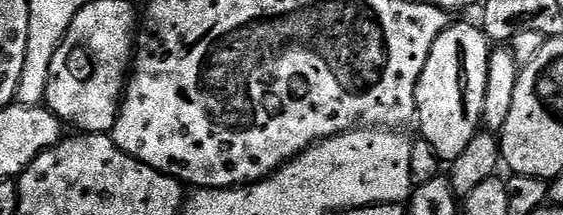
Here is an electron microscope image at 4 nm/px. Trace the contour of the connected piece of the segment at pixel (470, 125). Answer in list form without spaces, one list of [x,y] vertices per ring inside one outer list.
[[[452,22],[433,41],[429,61],[415,86],[415,119],[422,142],[434,149],[440,160],[453,161],[465,153],[465,145],[480,130],[485,105],[492,48],[478,26]]]

